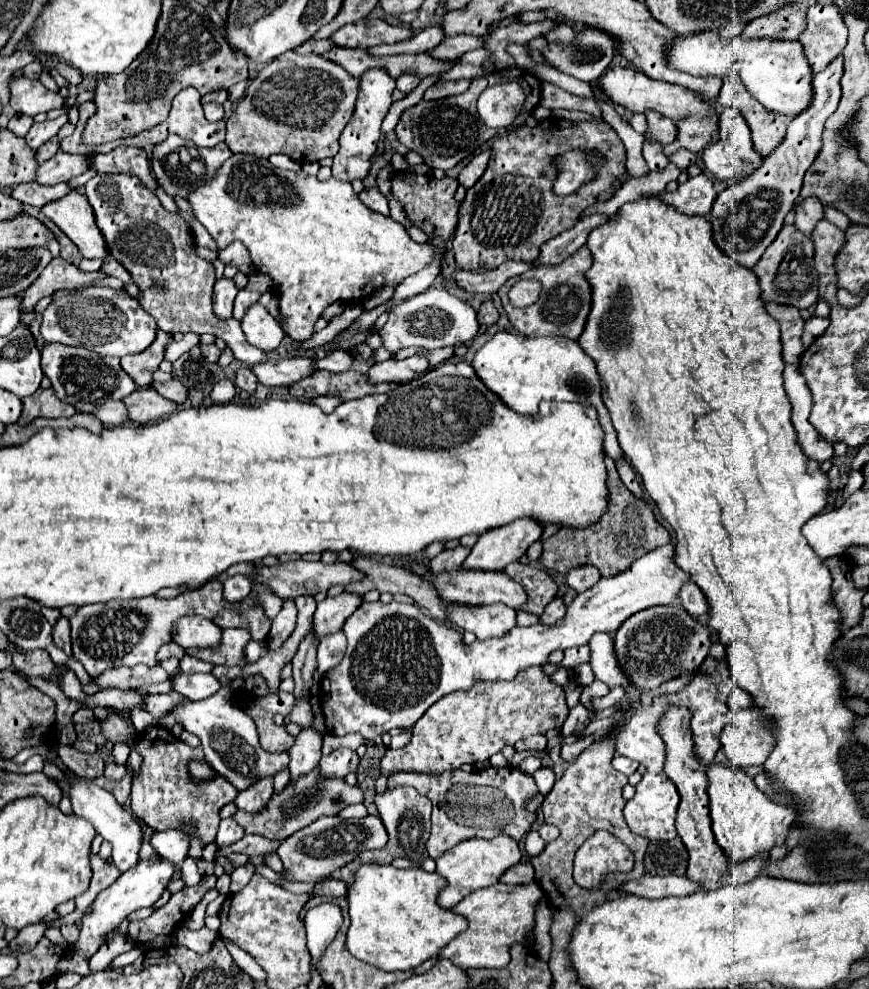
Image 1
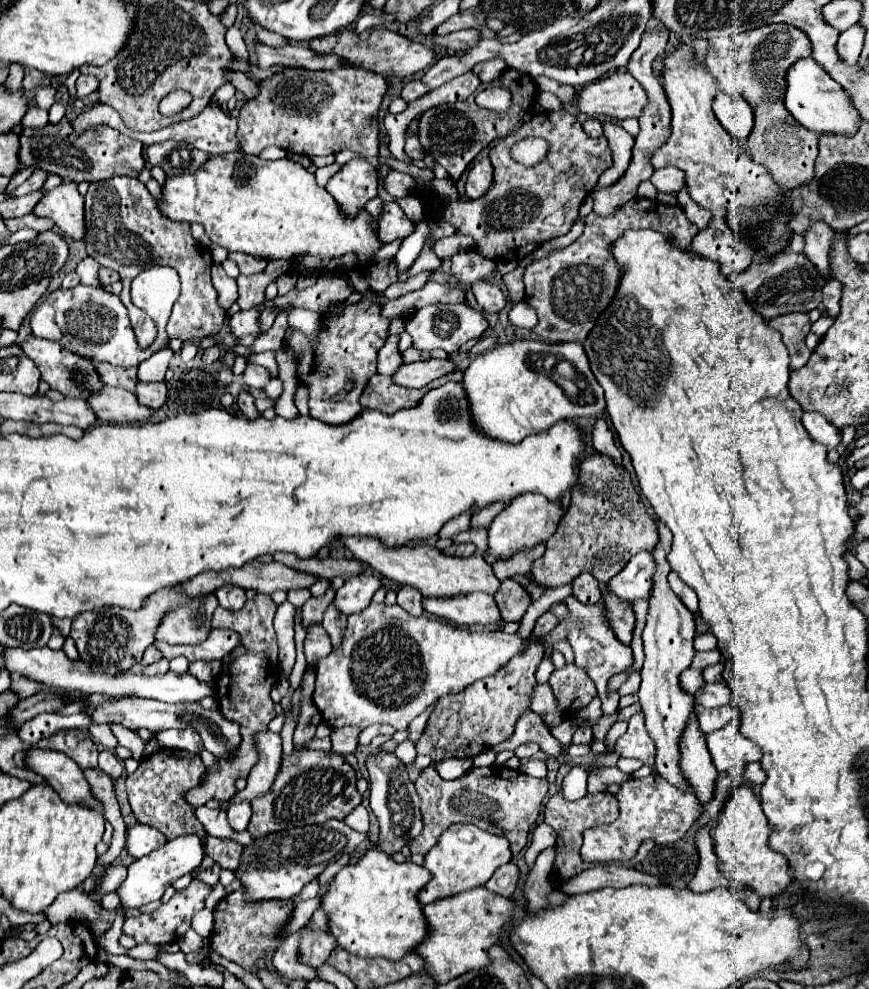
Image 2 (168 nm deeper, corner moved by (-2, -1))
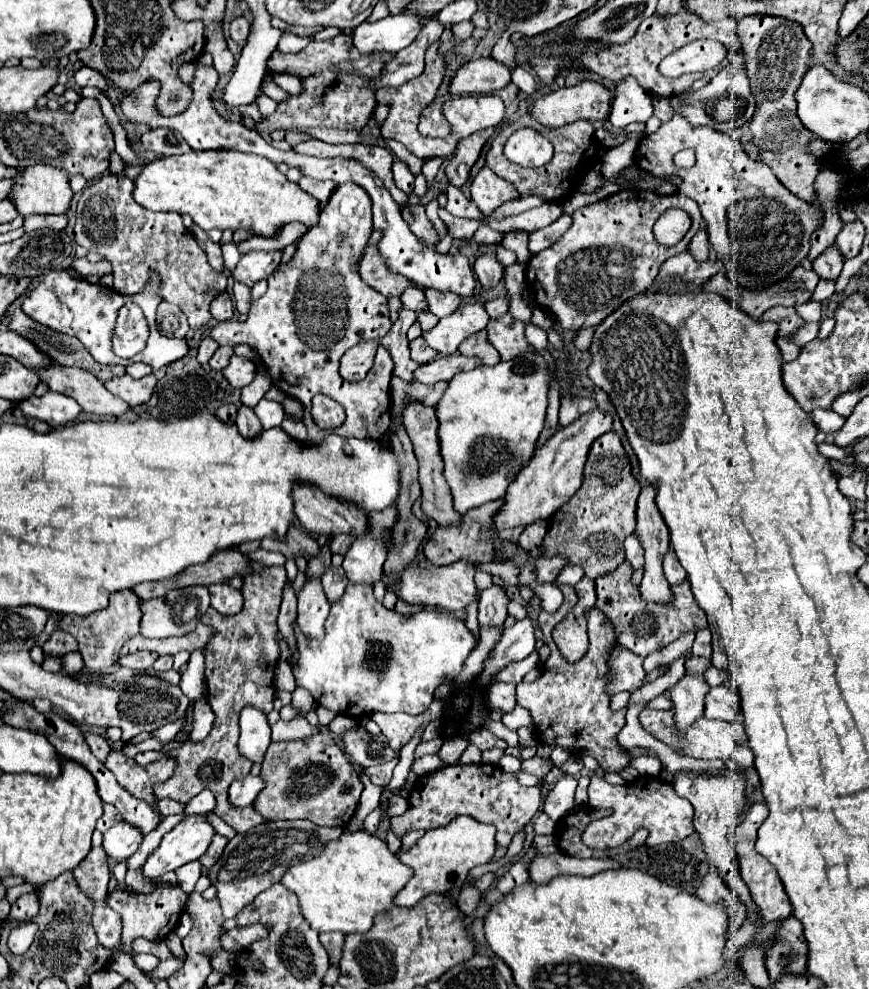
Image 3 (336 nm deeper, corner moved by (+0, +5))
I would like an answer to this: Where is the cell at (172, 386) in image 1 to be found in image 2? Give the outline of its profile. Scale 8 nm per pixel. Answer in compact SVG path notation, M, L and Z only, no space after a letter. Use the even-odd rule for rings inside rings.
M137 383L137 399L153 409L159 409L167 399L165 383Z

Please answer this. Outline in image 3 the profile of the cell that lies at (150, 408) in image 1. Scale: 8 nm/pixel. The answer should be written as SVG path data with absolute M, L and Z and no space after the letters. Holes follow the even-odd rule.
M51 363L49 367L41 367L37 373L51 391L73 397L85 413L121 415L129 411L127 403L111 395L105 389L105 385L99 379L95 379L95 375L91 375L89 371Z

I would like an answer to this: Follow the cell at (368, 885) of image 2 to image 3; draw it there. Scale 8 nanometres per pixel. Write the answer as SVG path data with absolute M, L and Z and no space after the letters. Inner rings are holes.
M343 829L341 837L329 841L319 857L301 861L283 873L281 885L297 895L299 909L311 929L367 933L379 911L393 907L393 897L411 879L411 869L387 849L387 843L365 831Z

